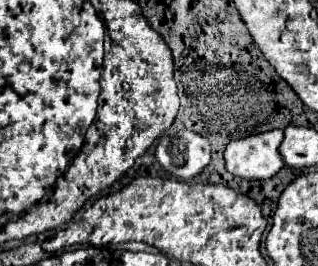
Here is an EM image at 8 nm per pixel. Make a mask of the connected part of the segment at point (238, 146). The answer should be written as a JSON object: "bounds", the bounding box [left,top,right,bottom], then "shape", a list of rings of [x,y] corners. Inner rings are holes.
{"bounds":[224,130,284,180],"shape":[[[268,130],[232,140],[224,152],[228,172],[246,180],[272,178],[284,166],[278,152],[280,142],[282,130]]]}

